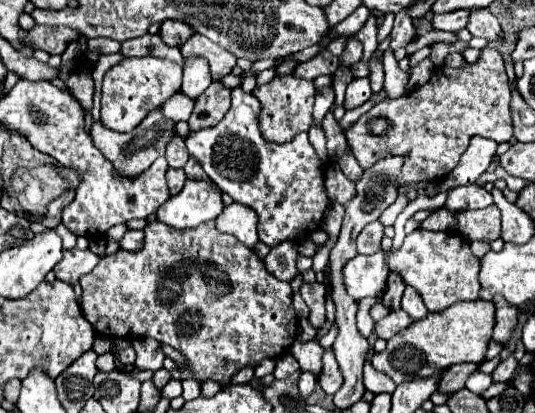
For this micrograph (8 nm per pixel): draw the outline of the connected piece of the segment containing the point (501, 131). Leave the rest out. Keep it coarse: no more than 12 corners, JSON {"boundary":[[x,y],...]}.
{"boundary":[[500,52],[438,66],[344,134],[362,168],[408,154],[408,184],[450,174],[472,136],[508,142]]}

